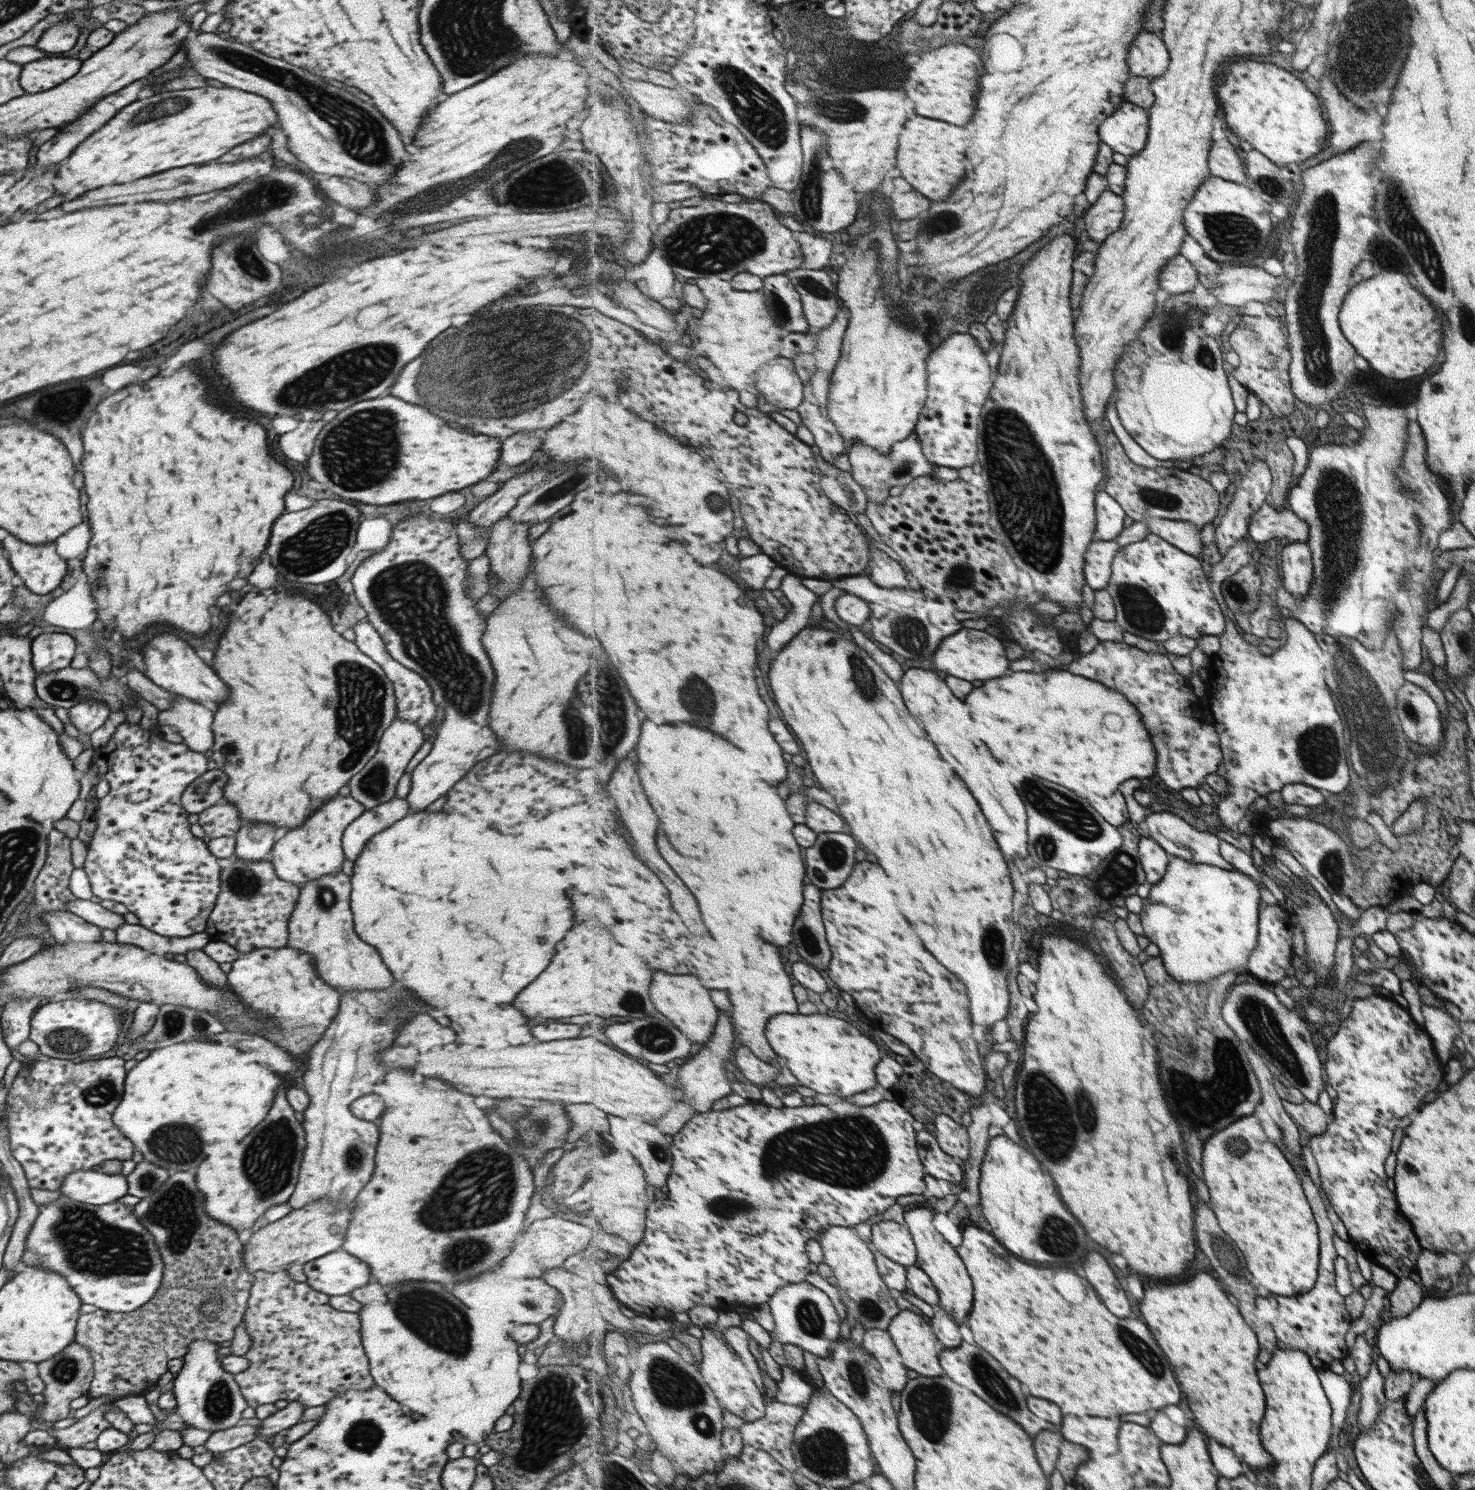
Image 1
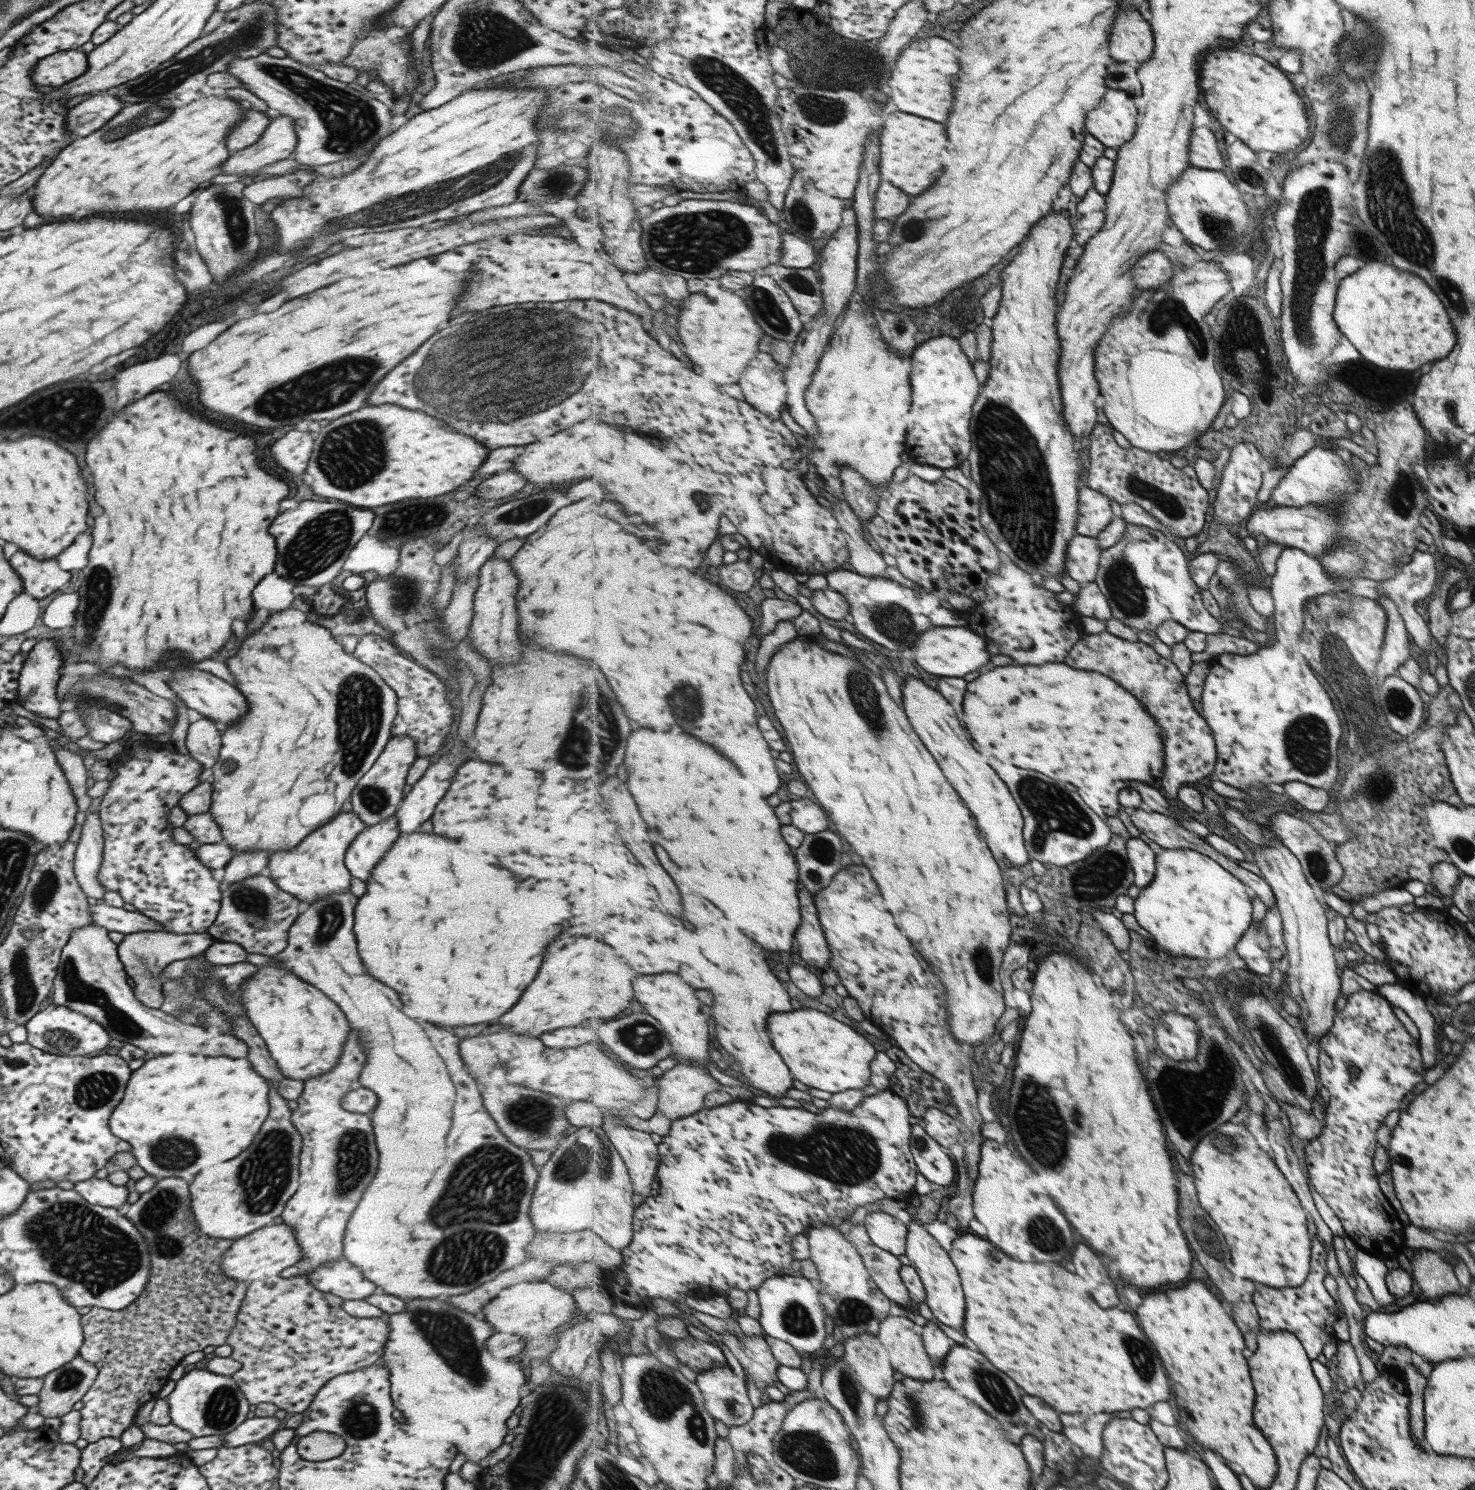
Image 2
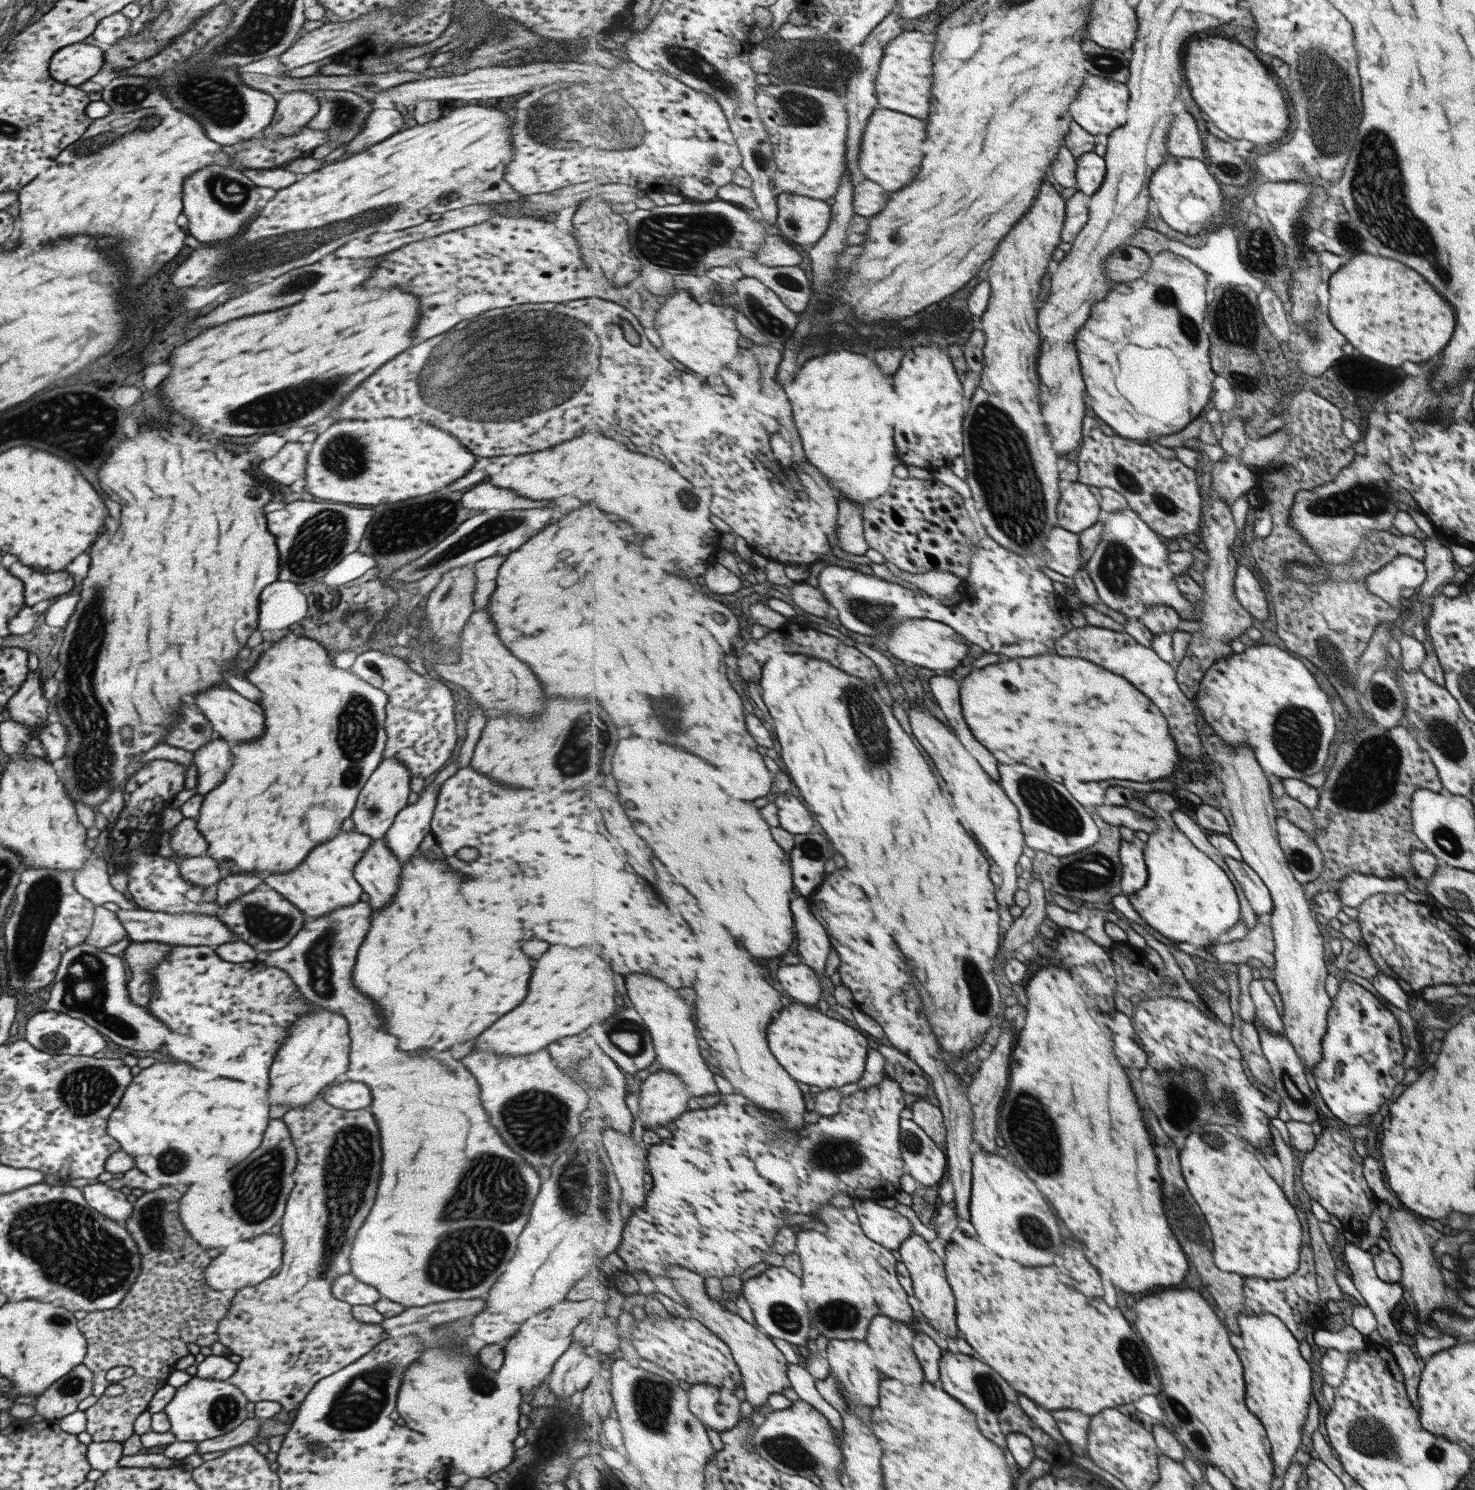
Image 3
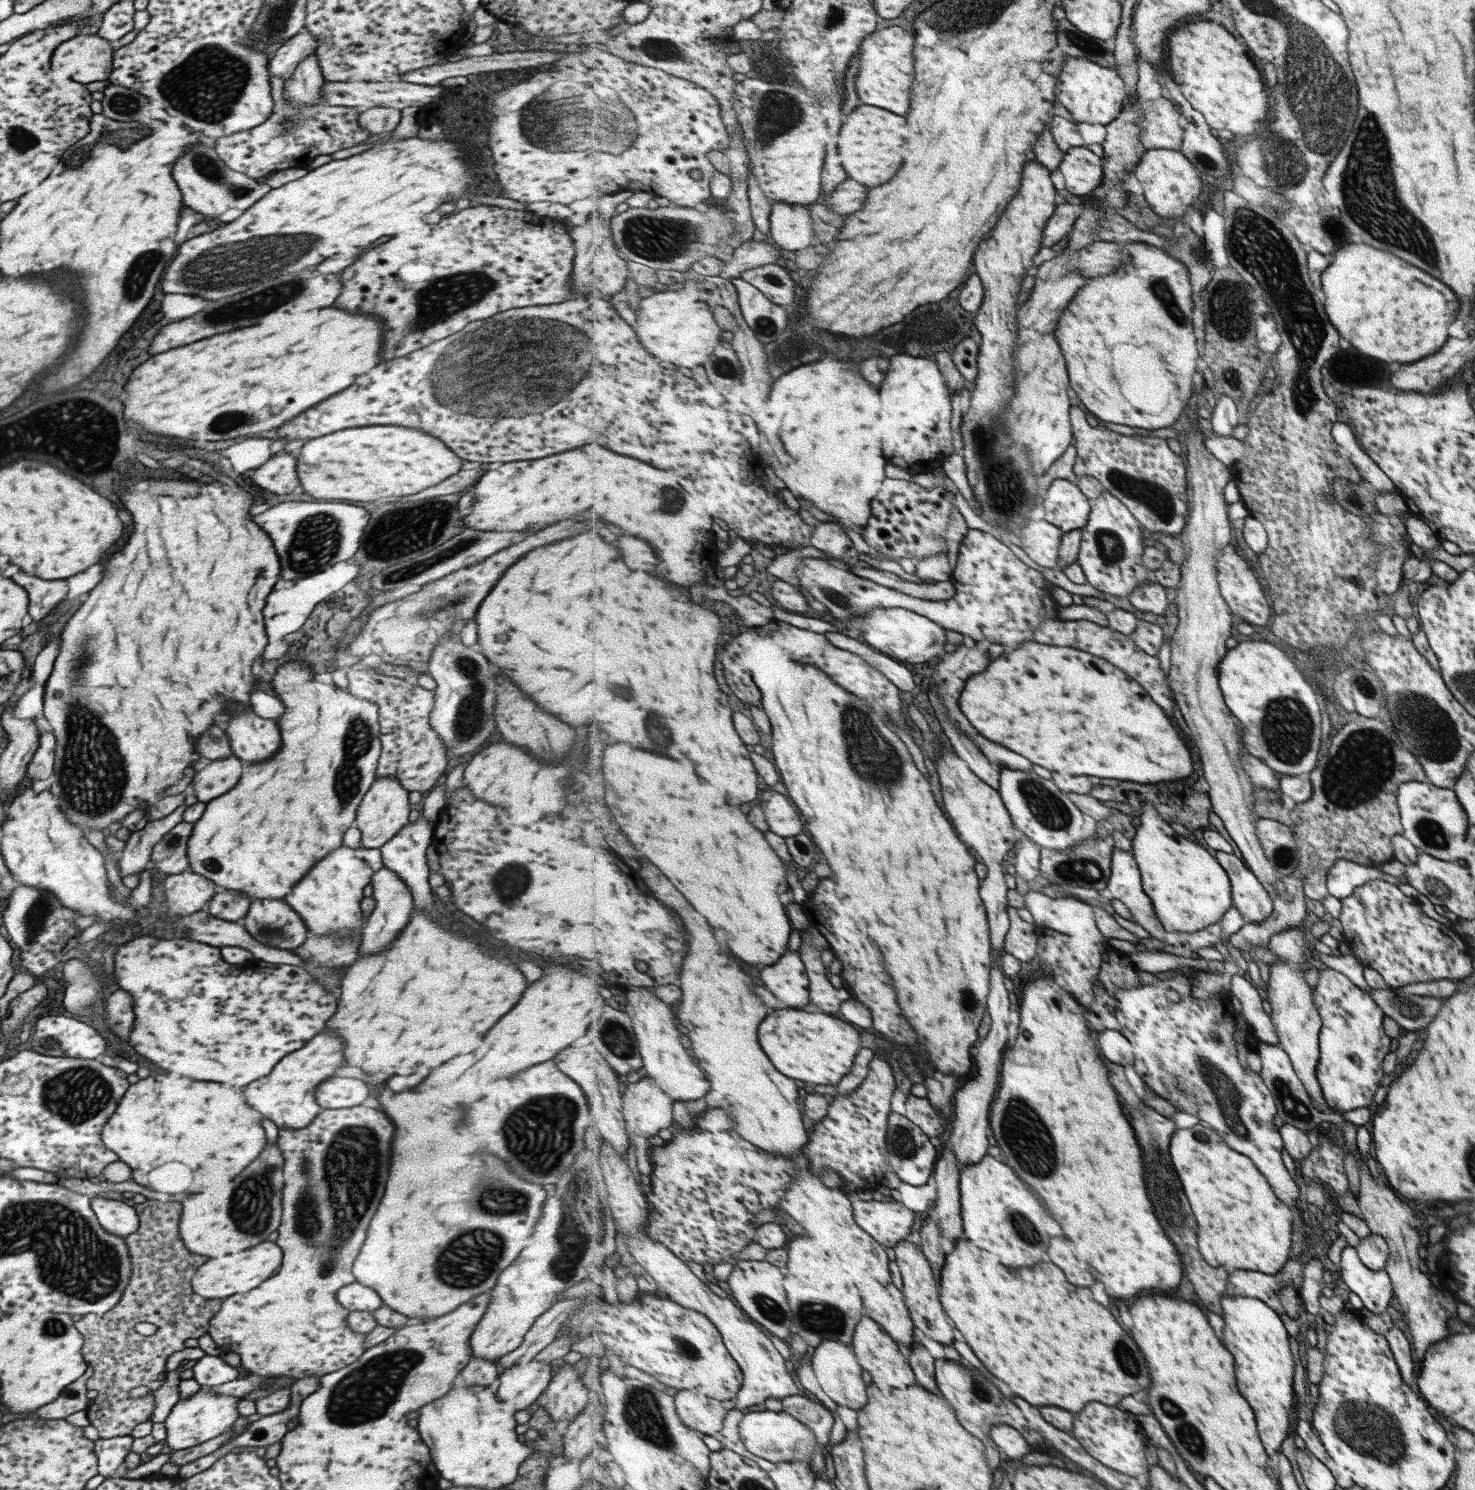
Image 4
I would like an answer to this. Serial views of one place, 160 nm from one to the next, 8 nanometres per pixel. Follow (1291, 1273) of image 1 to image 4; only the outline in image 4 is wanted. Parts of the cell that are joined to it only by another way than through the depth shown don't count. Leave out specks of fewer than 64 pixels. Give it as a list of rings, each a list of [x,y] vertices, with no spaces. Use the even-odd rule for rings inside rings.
[[[1187,1128],[1177,1130],[1177,1138],[1173,1138],[1173,1162],[1181,1174],[1181,1180],[1185,1182],[1193,1210],[1197,1210],[1197,1220],[1201,1222],[1201,1252],[1205,1254],[1205,1260],[1211,1266],[1223,1267],[1225,1264],[1231,1270],[1241,1269],[1267,1275],[1280,1273],[1281,1266],[1287,1262],[1291,1244],[1291,1212],[1275,1198],[1267,1180],[1253,1166],[1253,1160],[1235,1152],[1225,1142],[1203,1142],[1193,1130]]]

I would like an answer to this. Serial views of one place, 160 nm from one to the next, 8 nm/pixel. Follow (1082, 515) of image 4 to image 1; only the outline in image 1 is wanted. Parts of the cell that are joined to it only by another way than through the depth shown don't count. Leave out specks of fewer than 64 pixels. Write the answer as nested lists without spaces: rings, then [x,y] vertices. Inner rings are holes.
[[[1107,491],[1098,494],[1097,502],[1098,525],[1095,529],[1094,540],[1115,541],[1125,531],[1125,518],[1128,514],[1121,503]]]

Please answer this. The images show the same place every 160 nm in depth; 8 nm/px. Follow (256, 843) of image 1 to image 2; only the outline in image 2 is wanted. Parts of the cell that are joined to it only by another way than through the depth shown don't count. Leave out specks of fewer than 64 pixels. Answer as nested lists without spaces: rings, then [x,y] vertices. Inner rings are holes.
[[[267,851],[235,853],[227,862],[224,871],[218,874],[221,889],[229,883],[265,873],[268,862]]]

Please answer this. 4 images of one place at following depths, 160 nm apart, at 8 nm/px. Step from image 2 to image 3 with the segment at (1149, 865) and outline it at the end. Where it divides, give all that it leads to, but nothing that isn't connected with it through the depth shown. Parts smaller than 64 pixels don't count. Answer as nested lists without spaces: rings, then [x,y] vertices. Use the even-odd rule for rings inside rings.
[[[1123,841],[1120,850],[1121,864],[1123,864],[1123,878],[1120,883],[1123,894],[1134,895],[1146,887],[1149,878],[1147,862],[1145,862],[1145,847],[1134,842]]]

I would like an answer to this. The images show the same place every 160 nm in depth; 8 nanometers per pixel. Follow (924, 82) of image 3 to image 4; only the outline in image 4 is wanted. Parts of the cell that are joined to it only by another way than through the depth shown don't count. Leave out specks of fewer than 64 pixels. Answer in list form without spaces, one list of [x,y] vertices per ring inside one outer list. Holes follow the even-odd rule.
[[[889,26],[872,32],[865,38],[859,52],[853,56],[853,61],[860,64],[856,78],[857,92],[865,104],[879,106],[895,114],[906,116],[912,109],[911,84],[915,82],[916,57],[913,54],[915,49],[916,38],[913,32],[903,30],[901,26]]]

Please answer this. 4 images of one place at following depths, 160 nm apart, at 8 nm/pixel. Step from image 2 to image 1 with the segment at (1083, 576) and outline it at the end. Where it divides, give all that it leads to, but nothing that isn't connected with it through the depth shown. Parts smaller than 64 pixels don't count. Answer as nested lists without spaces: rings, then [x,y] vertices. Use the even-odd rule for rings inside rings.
[[[1117,541],[1092,542],[1088,554],[1086,554],[1086,579],[1093,590],[1107,589],[1112,580],[1114,560],[1120,552],[1120,544]]]

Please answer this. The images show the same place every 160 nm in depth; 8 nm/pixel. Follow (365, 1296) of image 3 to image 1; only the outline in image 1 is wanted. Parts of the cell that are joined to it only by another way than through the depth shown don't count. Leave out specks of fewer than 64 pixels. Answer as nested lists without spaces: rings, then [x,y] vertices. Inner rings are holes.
[[[334,1251],[303,1263],[306,1286],[327,1296],[347,1295],[368,1282],[367,1264],[344,1251]]]

